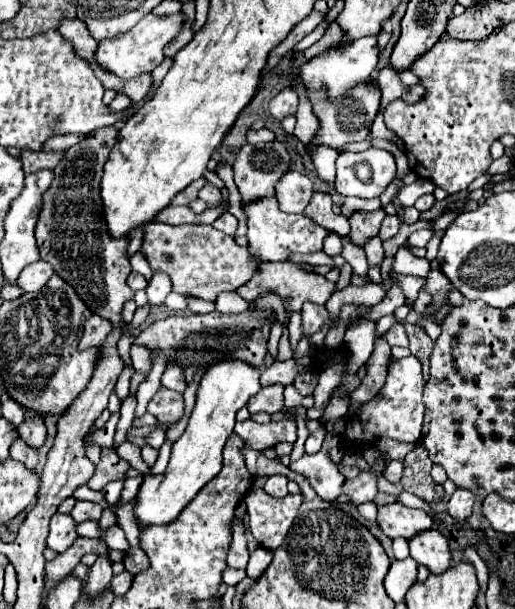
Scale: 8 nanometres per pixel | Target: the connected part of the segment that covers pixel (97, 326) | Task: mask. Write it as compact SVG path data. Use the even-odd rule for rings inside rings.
M91 316L83 328L83 336L79 342L79 348L91 348L91 346L101 346L105 338L111 334L113 324L101 316Z

